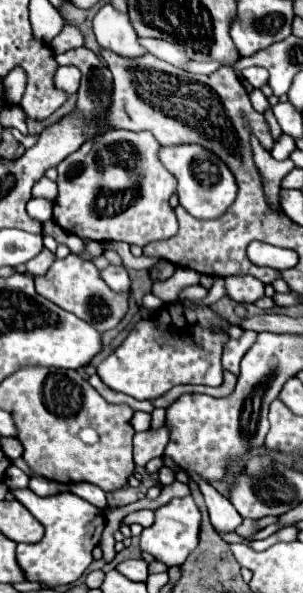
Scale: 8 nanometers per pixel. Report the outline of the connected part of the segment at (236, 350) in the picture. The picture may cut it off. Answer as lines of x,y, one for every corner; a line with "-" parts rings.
244,332
238,340
228,340
222,352
222,366
224,370
232,372
234,376
240,374
240,360
248,352
248,348
256,342
256,332

